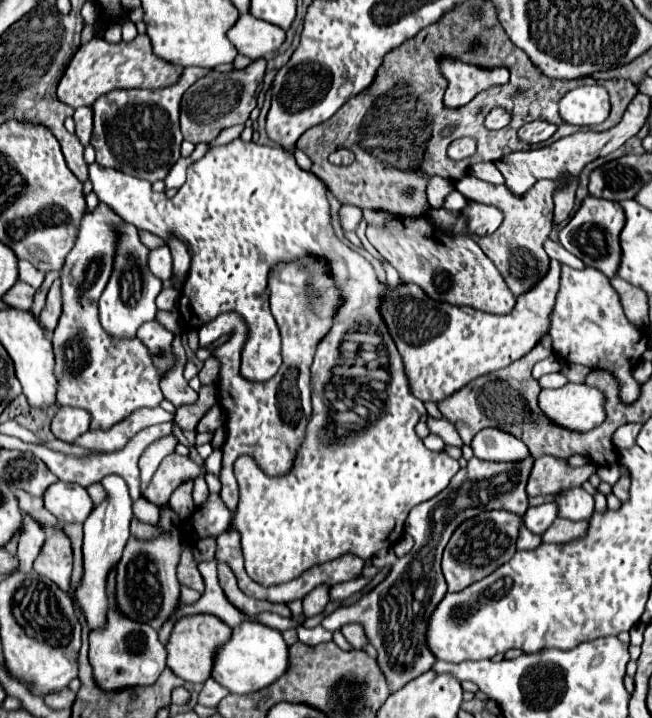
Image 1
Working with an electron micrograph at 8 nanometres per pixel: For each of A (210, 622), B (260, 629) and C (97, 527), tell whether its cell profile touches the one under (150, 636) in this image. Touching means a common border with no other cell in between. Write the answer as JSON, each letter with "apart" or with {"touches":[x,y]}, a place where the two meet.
{"A":{"touches":[166,655]},"B":"apart","C":{"touches":[108,604]}}

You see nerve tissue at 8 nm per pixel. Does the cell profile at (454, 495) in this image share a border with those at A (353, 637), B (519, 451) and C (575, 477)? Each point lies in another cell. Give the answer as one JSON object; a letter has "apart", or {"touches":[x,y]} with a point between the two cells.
{"A":{"touches":[365,631]},"B":{"touches":[500,461]},"C":{"touches":[528,479]}}

